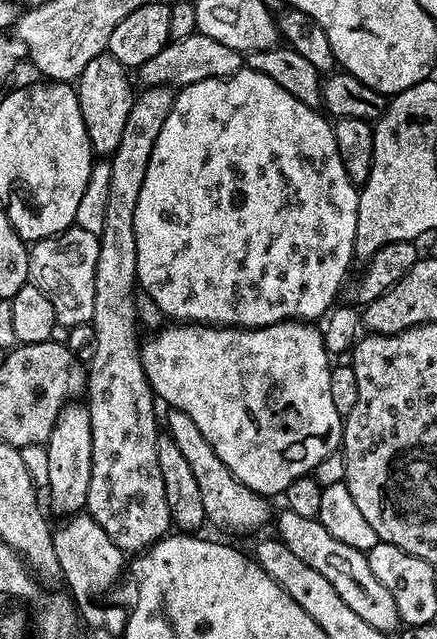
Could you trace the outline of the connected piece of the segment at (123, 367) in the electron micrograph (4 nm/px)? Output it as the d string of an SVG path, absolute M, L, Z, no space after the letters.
M162 86L160 88L146 87L144 90L136 93L133 105L131 106L131 114L127 114L127 122L123 126L123 138L119 138L119 146L113 151L112 157L109 160L111 170L111 186L107 193L107 214L103 217L103 230L99 233L99 262L97 263L97 273L95 274L95 310L93 311L93 319L91 321L91 329L93 328L93 357L87 360L87 407L89 409L89 417L91 418L91 486L87 490L87 502L85 508L88 515L95 518L95 522L99 522L99 526L103 526L103 530L107 530L107 538L111 538L111 542L115 542L115 546L119 546L122 552L126 554L140 554L151 545L156 544L157 541L162 540L164 536L170 535L171 521L169 519L169 511L167 510L167 494L163 494L163 474L159 474L159 454L157 453L157 437L159 429L157 429L157 412L153 409L155 405L155 397L153 394L153 387L147 382L147 374L143 370L143 362L141 361L141 344L137 340L137 300L133 295L138 295L139 285L137 283L137 251L135 250L135 206L139 203L139 190L143 190L143 178L147 178L147 162L151 158L151 150L155 150L155 138L159 138L159 130L163 130L163 122L167 122L167 114L171 114L171 106L173 105L173 97L175 95L174 89L169 86Z

